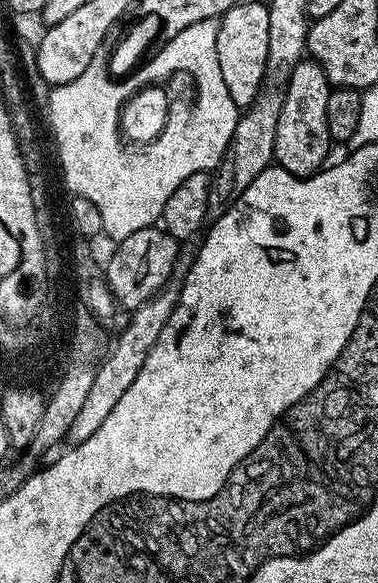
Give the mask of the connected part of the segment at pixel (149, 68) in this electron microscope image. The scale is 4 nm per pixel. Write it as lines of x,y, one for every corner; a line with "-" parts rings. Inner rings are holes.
214,19
198,21
187,29
182,29
172,39
166,40
163,47
152,57
152,55
139,65
139,75
131,79
131,83
123,83
123,87
116,85
111,79
110,72
105,62
105,53
102,48
95,52
89,67
77,80
67,82
65,87
54,88
50,92
50,104
47,113
51,123
51,131
55,134
55,147
59,150
59,163
63,166
63,183
68,187
72,196
80,195
88,198
97,205
103,222
102,234
111,238
111,241
118,241
137,233
137,229
154,227
162,220
165,201
173,197
173,189
185,181
193,173
204,170
208,165
207,154
211,151
211,135
202,127
199,122
207,113
208,117
215,119
215,147
216,152
222,153
227,150
233,137
233,129
237,125
241,114
240,108
229,97
229,89
225,89
225,81
221,77
221,65
217,65
217,31
218,22
-
143,81
151,81
161,89
161,95
165,99
171,99
175,105
181,105
179,109
173,107
173,111
165,111
165,129
161,131
161,139
151,147
141,149
123,149
123,131
115,131
115,113
117,107
121,106
121,99
129,95
129,91
-
187,83
195,83
197,87
197,107
189,109
187,99
181,95
189,89
-
71,91
111,91
107,99
79,99
79,95
71,95

